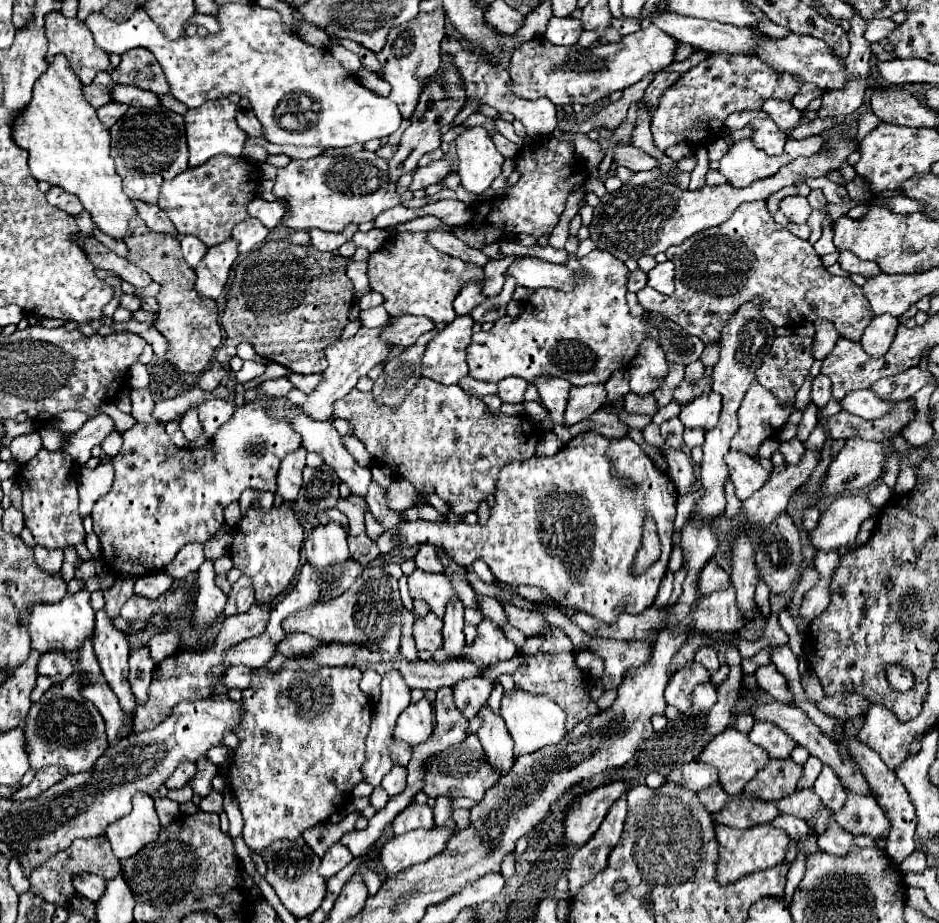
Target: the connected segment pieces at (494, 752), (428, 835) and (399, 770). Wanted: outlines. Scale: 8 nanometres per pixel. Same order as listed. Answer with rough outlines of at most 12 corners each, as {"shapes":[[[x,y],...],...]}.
{"shapes":[[[481,708],[477,736],[487,762],[501,776],[515,760],[501,716]],[[431,828],[389,838],[381,882],[445,848],[453,832]],[[403,766],[383,778],[381,786],[389,796],[403,792],[407,770]]]}

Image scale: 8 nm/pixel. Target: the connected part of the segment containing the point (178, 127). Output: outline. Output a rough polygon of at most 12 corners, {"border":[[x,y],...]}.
{"border":[[129,108],[111,156],[129,198],[157,204],[187,170],[185,122]]}

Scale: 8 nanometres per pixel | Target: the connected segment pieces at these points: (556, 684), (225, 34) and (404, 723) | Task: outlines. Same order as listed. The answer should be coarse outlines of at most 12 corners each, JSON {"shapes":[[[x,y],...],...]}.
{"shapes":[[[561,628],[529,638],[517,688],[567,712],[569,730],[599,712]],[[259,4],[169,40],[135,10],[87,16],[107,54],[137,46],[189,108],[239,94],[275,144],[393,134],[397,104]],[[427,698],[401,712],[393,738],[417,746],[433,732]]]}

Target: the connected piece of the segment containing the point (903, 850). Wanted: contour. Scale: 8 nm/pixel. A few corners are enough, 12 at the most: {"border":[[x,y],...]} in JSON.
{"border":[[849,738],[877,804],[891,820],[887,854],[899,866],[915,852],[915,806],[897,774]]}

